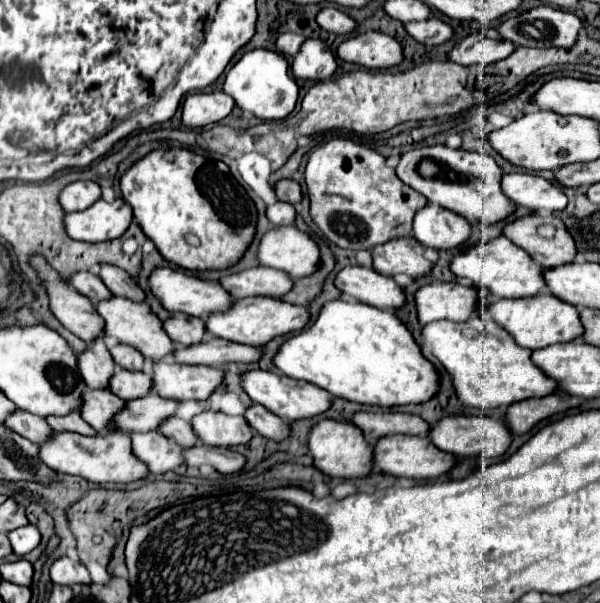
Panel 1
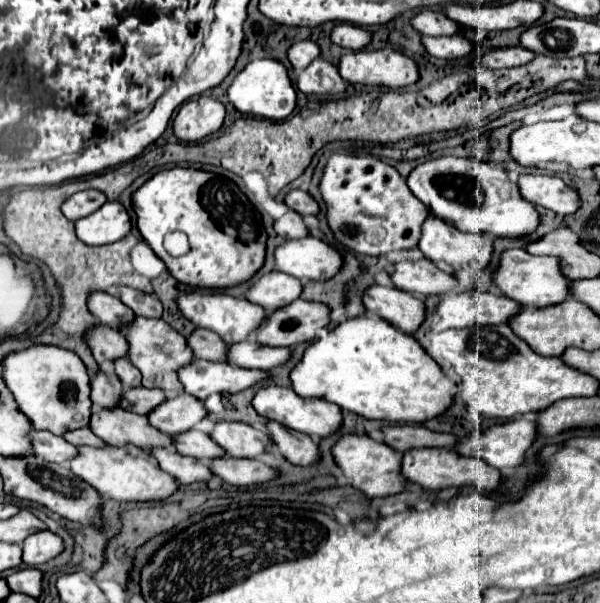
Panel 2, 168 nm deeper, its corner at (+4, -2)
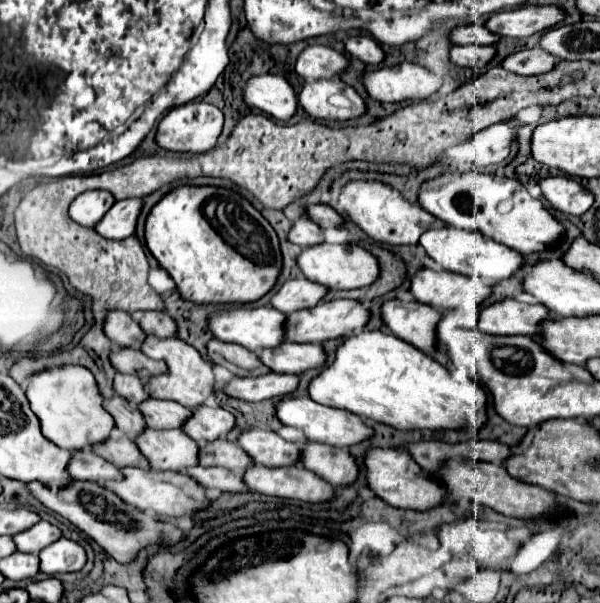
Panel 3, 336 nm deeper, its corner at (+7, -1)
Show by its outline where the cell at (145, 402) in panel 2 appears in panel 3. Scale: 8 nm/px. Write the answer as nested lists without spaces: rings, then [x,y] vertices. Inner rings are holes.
[[[147,398],[137,406],[149,428],[179,428],[191,414],[189,408],[183,408],[179,402]]]

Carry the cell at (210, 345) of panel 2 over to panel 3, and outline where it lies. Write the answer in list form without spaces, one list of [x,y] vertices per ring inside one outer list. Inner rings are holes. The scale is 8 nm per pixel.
[[[211,338],[207,344],[207,352],[209,352],[209,360],[213,364],[225,366],[227,370],[231,370],[237,376],[259,376],[259,374],[269,372],[269,368],[265,364],[261,364],[261,360],[257,358],[255,352],[251,352],[239,344],[229,344],[229,342]]]

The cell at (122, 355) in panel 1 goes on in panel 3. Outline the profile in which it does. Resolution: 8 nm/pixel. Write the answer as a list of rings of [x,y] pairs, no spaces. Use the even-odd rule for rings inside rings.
[[[117,372],[117,374],[115,374],[113,388],[117,390],[119,396],[127,398],[131,404],[143,402],[143,400],[147,398],[147,392],[145,392],[145,388],[143,388],[143,382],[141,382],[137,376],[131,376],[131,374],[121,374],[121,372]]]

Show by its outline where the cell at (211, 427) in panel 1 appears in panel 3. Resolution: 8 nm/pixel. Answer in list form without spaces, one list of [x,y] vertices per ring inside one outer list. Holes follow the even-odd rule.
[[[249,428],[239,434],[237,444],[249,454],[249,458],[255,464],[261,466],[291,466],[299,462],[301,450],[297,444],[283,440],[275,432],[261,430],[261,428]]]

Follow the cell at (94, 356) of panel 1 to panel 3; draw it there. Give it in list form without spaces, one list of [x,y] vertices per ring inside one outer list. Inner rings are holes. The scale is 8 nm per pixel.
[[[113,396],[109,402],[103,402],[103,406],[105,406],[105,410],[109,410],[109,414],[113,414],[115,426],[129,438],[137,436],[145,428],[145,420],[143,420],[141,412],[137,412],[133,408],[133,404],[129,404],[125,398]]]

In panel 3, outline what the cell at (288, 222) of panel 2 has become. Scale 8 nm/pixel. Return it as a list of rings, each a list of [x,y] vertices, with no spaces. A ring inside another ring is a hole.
[[[299,218],[289,234],[287,234],[287,240],[301,246],[301,248],[307,248],[307,246],[313,246],[317,242],[321,242],[321,236],[319,236],[319,226],[315,222],[311,222],[309,218]]]

